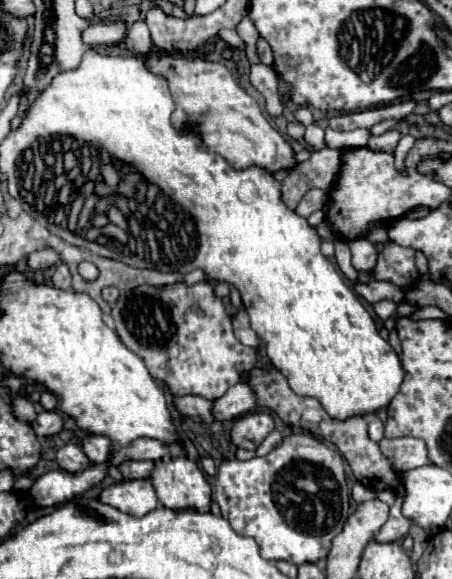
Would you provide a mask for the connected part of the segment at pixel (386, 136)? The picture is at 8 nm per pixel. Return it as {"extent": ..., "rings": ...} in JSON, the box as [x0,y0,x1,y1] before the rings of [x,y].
{"extent":[368,130,402,152],"rings":[[[388,130],[380,136],[372,136],[368,140],[368,148],[372,150],[386,150],[386,152],[394,152],[394,148],[398,146],[398,140],[402,138],[402,134],[398,130]]]}

